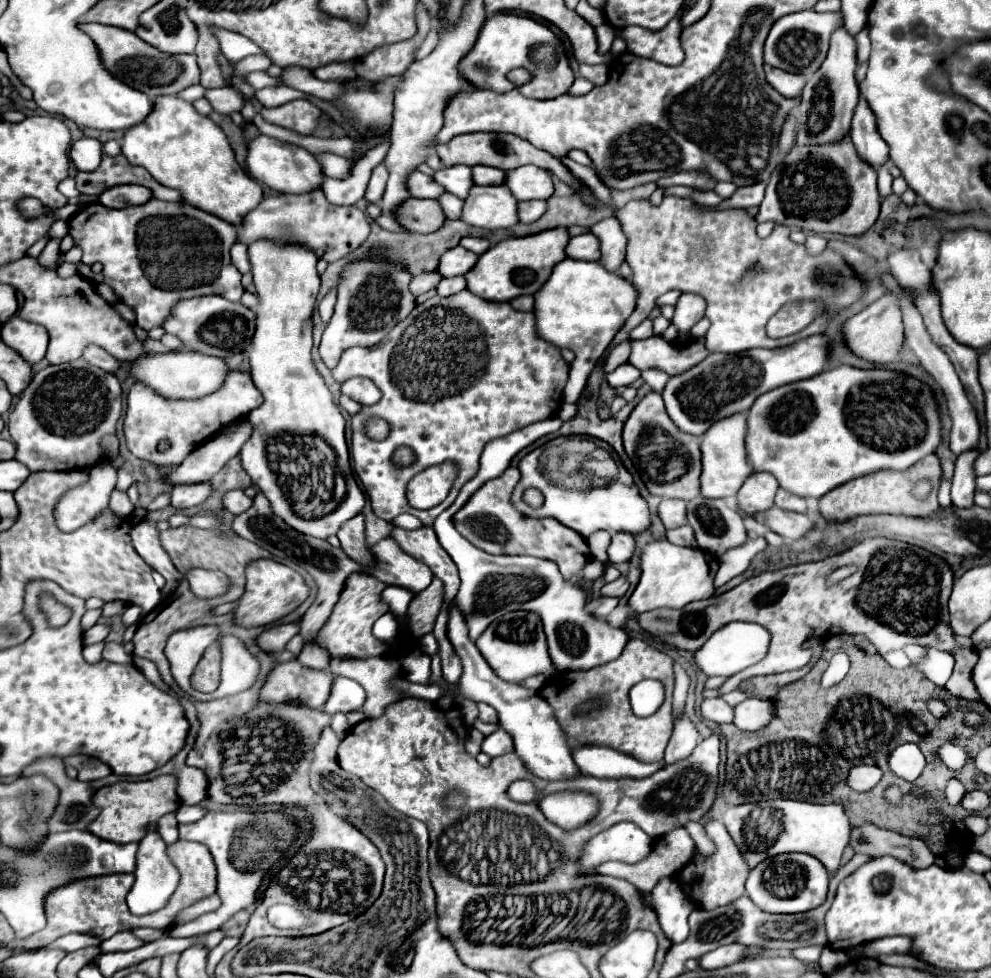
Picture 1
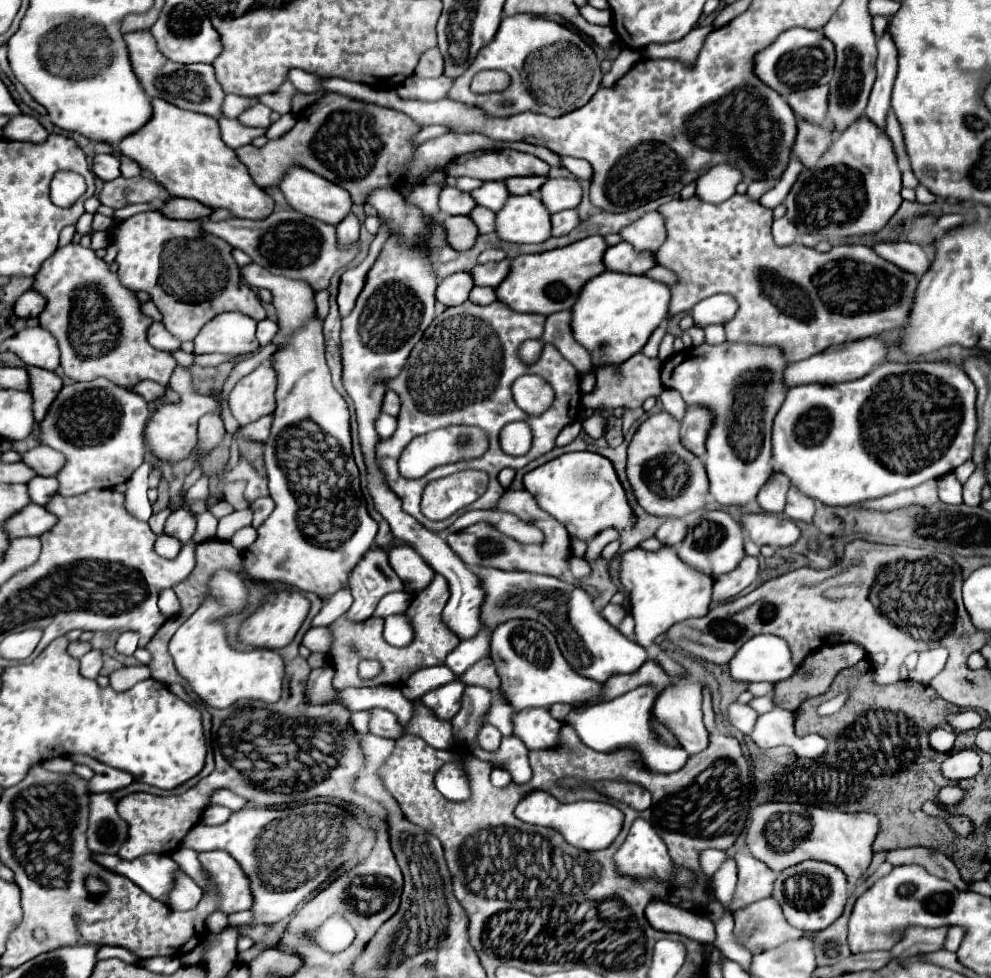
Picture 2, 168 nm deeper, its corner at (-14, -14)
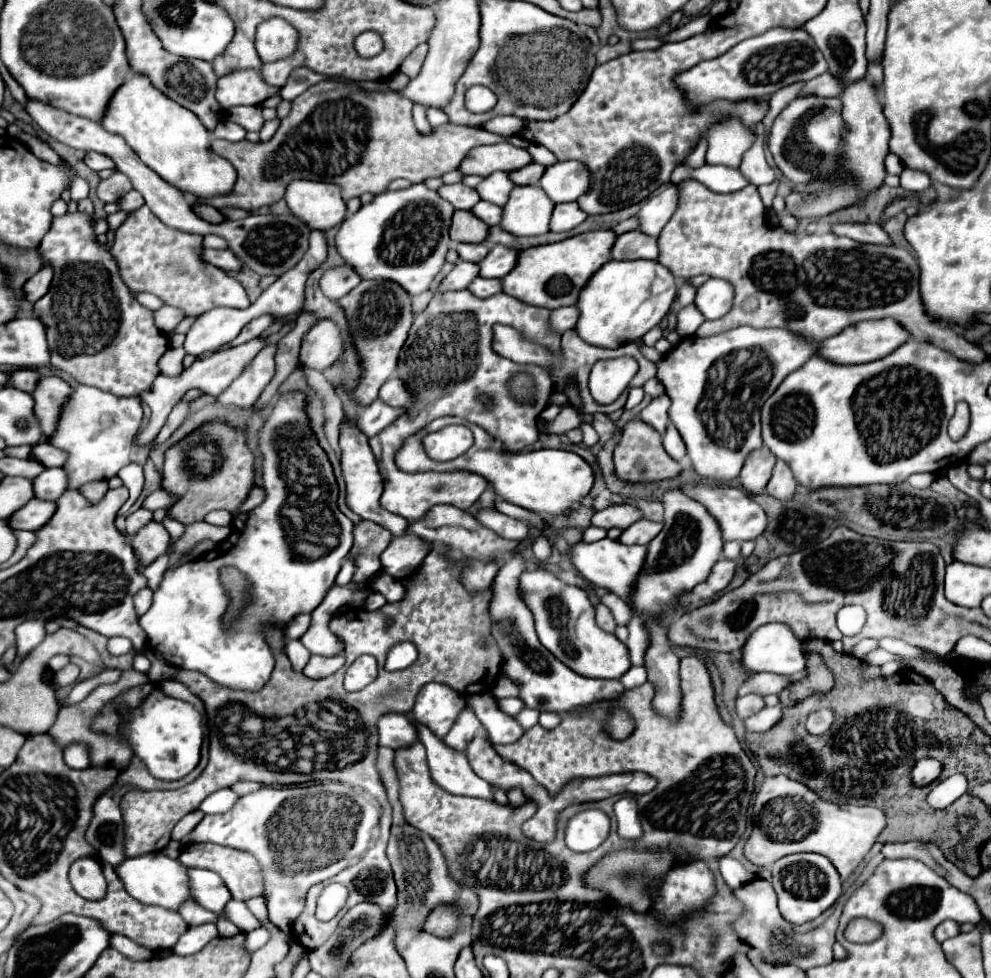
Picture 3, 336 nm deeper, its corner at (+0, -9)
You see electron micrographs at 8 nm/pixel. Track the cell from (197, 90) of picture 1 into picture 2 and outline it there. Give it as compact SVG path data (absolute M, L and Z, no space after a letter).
M227 94L223 102L223 116L227 118L237 118L243 114L247 108L255 106L257 98L247 98L247 96L237 96L237 94Z

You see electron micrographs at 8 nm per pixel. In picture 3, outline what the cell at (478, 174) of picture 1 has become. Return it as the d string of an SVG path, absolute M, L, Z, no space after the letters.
M529 163L525 165L523 169L517 169L513 173L509 173L509 179L515 183L515 185L537 185L541 175L543 175L545 167L543 165L537 165L537 163Z

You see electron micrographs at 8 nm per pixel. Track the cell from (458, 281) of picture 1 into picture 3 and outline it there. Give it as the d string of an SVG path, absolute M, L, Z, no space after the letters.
M475 277L467 289L475 297L491 297L491 295L501 291L501 281L499 279L481 279L481 277Z

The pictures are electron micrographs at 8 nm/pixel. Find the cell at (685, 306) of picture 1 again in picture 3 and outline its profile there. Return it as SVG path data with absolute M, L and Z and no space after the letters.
M723 279L705 281L695 295L697 309L705 315L705 319L719 319L731 309L733 287Z

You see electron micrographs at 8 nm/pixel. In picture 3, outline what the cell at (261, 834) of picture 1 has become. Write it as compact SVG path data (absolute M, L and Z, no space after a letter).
M329 781L329 783L313 783L305 787L293 787L293 789L273 789L273 787L261 787L255 793L249 793L245 797L237 799L237 805L229 809L229 813L221 815L205 815L201 823L183 837L183 845L189 843L217 843L233 849L241 849L247 853L253 853L257 857L257 863L261 865L263 877L265 877L265 903L269 911L269 919L283 931L291 931L293 919L303 911L303 899L311 885L327 881L329 877L337 875L345 867L349 867L353 861L365 855L371 843L371 833L375 831L381 817L379 803L365 793L363 789Z

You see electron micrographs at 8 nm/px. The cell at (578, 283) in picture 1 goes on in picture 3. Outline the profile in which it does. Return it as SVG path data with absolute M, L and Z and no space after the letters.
M607 261L589 279L589 285L581 289L581 297L577 299L577 333L591 345L617 349L625 345L625 341L641 339L651 327L659 325L659 321L669 313L675 295L675 277L657 261Z

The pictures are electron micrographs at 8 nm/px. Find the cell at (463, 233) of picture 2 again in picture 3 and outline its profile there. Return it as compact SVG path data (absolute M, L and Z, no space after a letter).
M455 211L449 237L457 243L481 243L487 237L487 225L471 211Z

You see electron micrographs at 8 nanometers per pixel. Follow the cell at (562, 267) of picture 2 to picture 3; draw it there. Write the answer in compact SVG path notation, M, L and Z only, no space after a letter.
M589 231L589 233L569 237L561 243L539 245L539 247L529 247L525 251L519 251L517 265L505 279L501 279L503 291L509 293L511 297L517 297L519 301L525 301L537 307L547 307L547 309L575 305L579 291L587 283L587 279L603 263L611 259L613 243L615 243L615 233Z

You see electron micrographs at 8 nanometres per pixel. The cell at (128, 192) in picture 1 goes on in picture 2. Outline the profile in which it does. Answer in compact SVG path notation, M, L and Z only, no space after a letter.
M171 198L171 202L167 202L167 206L161 204L159 210L167 218L183 218L183 220L201 220L213 212L211 208L187 198Z

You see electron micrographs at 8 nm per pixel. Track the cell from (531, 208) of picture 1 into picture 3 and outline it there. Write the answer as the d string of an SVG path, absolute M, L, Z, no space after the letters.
M559 203L553 209L553 217L549 223L549 229L555 233L561 231L569 231L573 227L577 227L581 221L585 221L585 213L579 209L577 203Z

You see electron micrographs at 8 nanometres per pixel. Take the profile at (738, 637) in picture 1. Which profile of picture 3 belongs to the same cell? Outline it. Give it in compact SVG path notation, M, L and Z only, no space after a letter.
M763 625L749 635L749 641L745 641L741 665L753 673L795 675L805 669L803 643L787 625Z

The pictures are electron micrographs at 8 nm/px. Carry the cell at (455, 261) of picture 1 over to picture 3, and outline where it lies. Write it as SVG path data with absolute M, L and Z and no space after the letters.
M495 245L487 257L479 263L479 277L495 277L501 279L505 277L517 261L517 251L505 245Z

